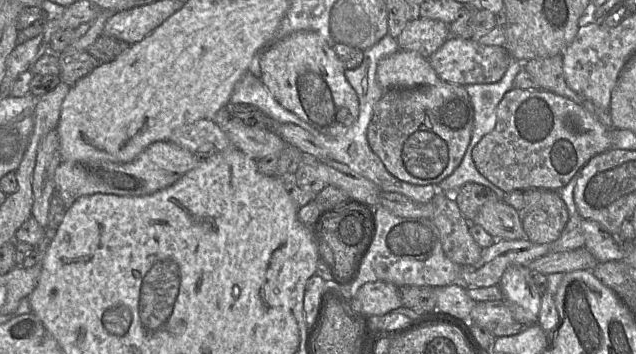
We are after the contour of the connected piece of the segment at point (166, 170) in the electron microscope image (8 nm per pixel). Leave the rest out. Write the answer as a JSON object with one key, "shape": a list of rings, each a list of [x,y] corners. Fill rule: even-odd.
{"shape":[[[157,141],[149,145],[130,162],[61,161],[54,174],[55,193],[61,198],[67,209],[79,197],[96,193],[119,196],[150,195],[173,185],[187,172],[194,169],[200,159],[200,156],[172,142]]]}

